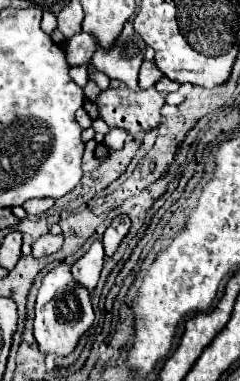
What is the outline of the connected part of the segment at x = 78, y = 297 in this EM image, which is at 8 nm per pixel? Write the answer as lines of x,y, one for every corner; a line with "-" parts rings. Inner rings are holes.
59,264
55,266
47,276
41,280
41,288
37,294
37,304
35,304
35,340
39,344
39,350
45,354
55,352
57,356
69,354
77,340
89,330
93,324
95,314
91,308
91,298
89,290
83,288
83,284
77,284
77,280
71,274
71,264

